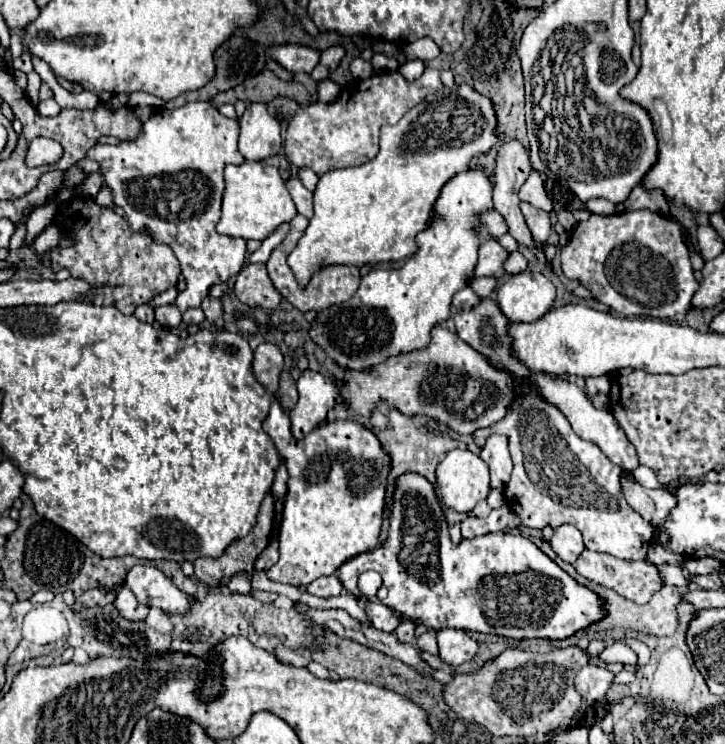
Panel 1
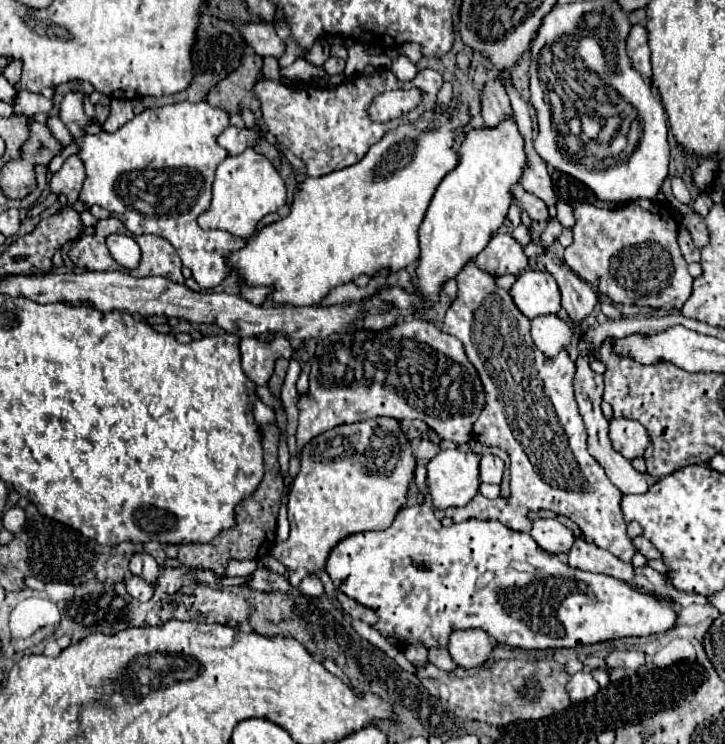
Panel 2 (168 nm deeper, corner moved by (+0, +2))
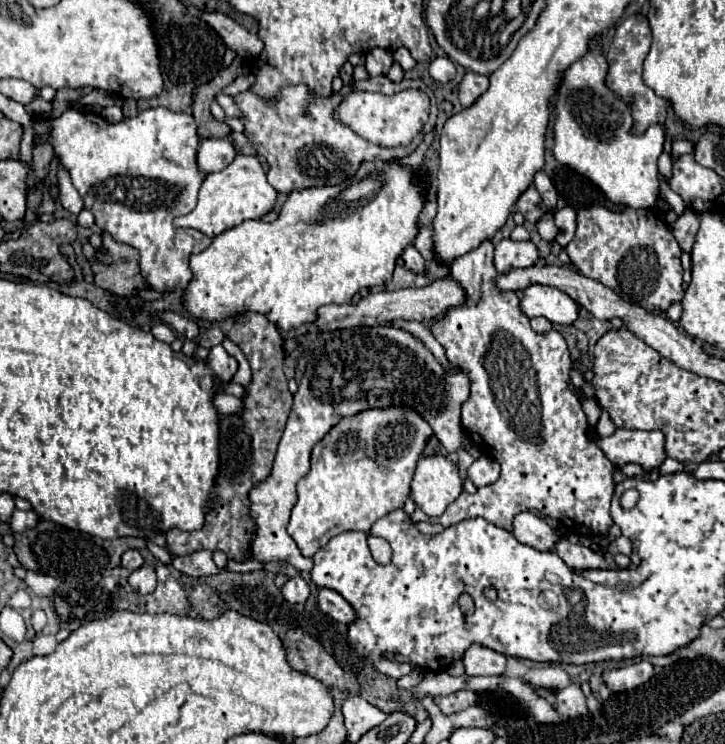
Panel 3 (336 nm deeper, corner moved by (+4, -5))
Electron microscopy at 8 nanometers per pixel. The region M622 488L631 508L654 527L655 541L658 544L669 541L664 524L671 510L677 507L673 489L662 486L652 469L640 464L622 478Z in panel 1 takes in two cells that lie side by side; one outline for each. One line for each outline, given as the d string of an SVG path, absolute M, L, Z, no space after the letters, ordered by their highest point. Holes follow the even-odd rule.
M639 464L629 475L634 478L637 484L646 487L646 489L659 489L662 486L652 469L649 469L649 467L645 465Z
M629 474L622 478L622 488L631 508L654 527L655 541L658 544L669 541L669 535L664 531L664 524L671 510L677 507L673 489L664 486L659 489L646 489L637 484Z

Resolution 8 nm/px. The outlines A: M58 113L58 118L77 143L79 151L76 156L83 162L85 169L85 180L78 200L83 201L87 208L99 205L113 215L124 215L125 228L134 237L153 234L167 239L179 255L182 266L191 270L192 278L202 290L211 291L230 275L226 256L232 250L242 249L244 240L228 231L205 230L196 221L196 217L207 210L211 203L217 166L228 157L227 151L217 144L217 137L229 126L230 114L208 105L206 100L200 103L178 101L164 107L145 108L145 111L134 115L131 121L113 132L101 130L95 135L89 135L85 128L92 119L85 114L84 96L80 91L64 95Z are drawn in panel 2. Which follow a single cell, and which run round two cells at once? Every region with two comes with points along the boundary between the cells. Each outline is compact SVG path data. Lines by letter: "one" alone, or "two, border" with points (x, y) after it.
A: one

